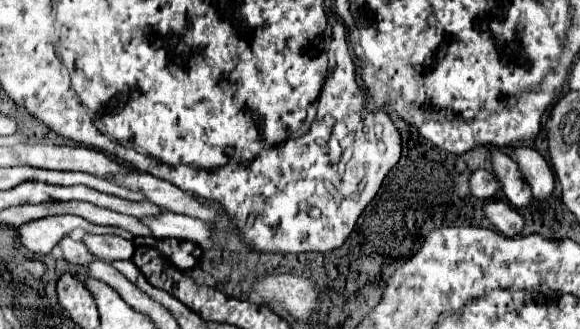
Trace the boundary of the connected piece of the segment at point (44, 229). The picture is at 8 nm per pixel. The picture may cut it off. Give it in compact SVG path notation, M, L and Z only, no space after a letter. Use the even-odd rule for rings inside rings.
M54 215L54 217L44 217L40 221L30 221L18 227L18 235L20 235L20 243L26 249L30 249L32 253L44 255L44 253L50 253L62 241L62 237L70 235L78 227L82 227L86 233L112 233L112 235L120 235L124 239L134 241L134 235L128 233L126 229L94 225L78 215Z

